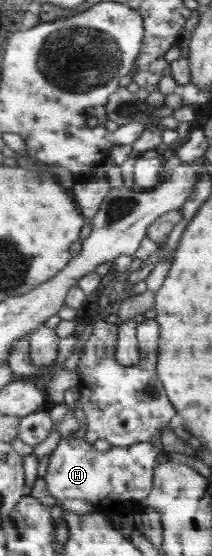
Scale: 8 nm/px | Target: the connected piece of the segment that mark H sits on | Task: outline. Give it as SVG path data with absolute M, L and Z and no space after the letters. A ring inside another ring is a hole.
M150 442L112 447L108 452L98 452L90 444L59 444L50 454L43 479L59 504L64 500L84 500L91 502L105 514L137 513L146 506L146 497L153 485L153 467L159 452Z

